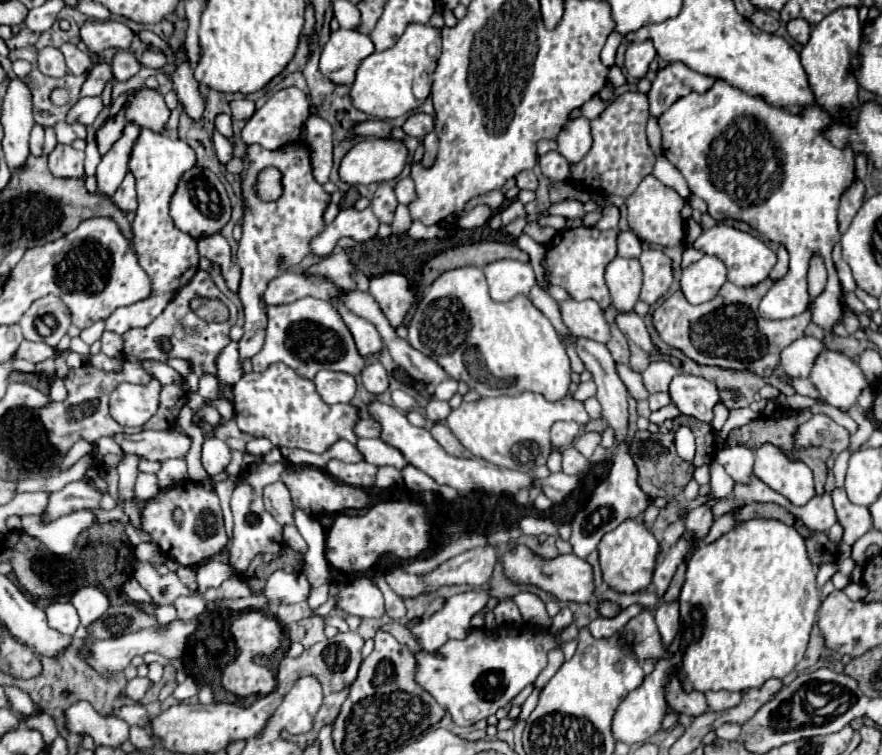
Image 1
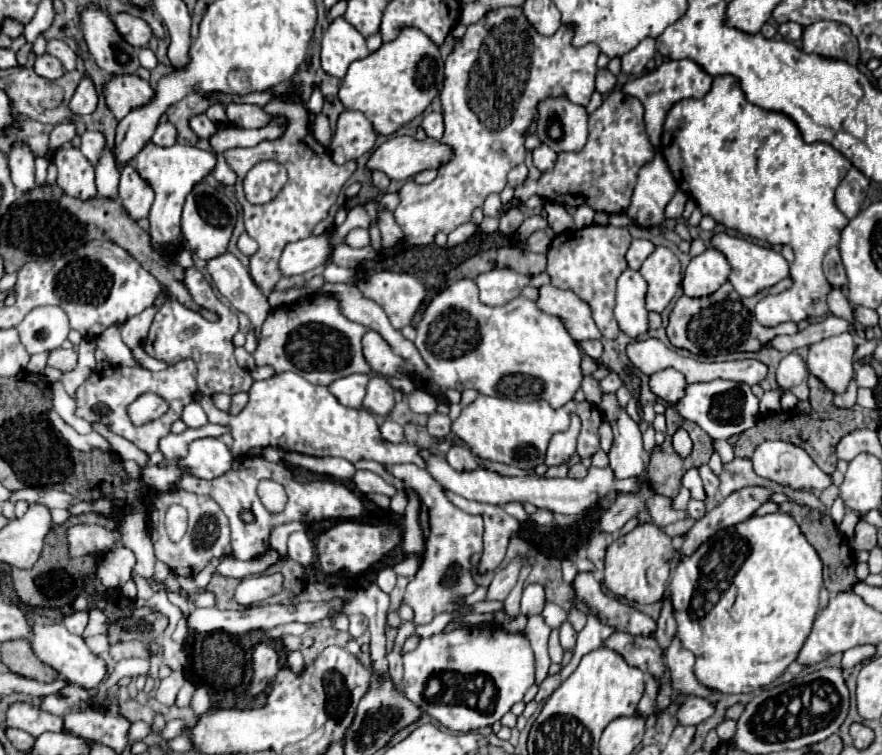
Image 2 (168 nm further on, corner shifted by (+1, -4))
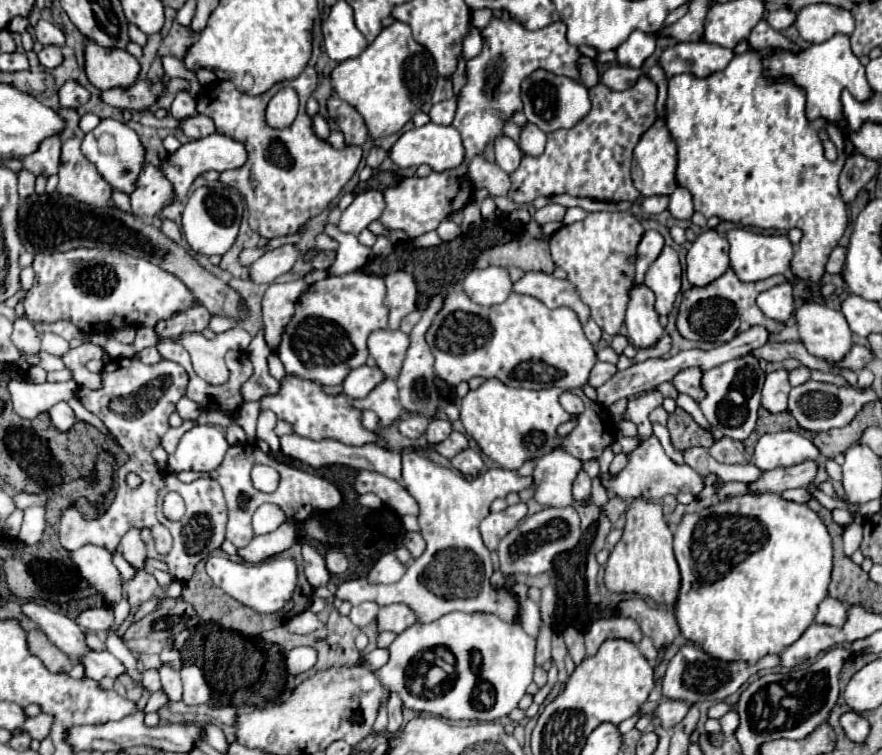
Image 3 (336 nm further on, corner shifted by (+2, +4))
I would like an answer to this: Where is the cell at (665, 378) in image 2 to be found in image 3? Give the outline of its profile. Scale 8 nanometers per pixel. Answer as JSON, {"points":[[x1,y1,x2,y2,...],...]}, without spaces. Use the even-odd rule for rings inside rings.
{"points":[[685,368,673,378,673,384,677,392,689,394,699,404,705,398,705,390,701,388,701,376,703,376,701,368]]}

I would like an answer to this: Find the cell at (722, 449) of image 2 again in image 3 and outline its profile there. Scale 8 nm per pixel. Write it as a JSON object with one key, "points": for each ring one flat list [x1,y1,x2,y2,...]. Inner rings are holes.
{"points":[[679,394,677,396,677,406,679,408,683,408,685,412,689,412,693,418,695,418,695,422,699,424,699,426,703,426,705,430,709,430,709,432,713,432,713,436,715,438,721,438,721,432,717,430,717,428,713,428,713,426,709,426,709,422,705,420,705,416,703,416,703,412,699,410,699,406,689,398,689,396,685,396,685,394]]}

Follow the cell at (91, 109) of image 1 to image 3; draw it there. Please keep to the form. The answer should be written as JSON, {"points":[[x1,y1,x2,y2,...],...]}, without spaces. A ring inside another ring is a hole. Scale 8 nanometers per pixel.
{"points":[[51,136,43,140,41,148,35,154,23,158,23,166,29,168,29,172,33,172,35,176,51,176,57,172,59,156,61,156,61,140,59,136]]}

